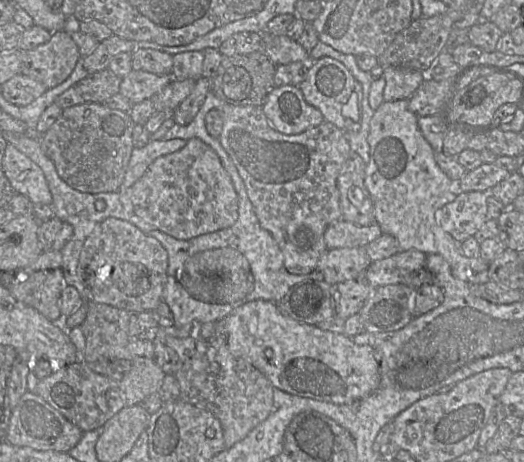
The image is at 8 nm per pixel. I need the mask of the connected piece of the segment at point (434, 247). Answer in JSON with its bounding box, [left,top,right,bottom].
[365,100,495,284]

